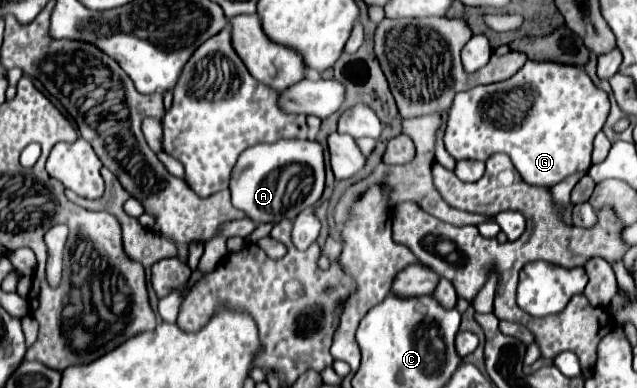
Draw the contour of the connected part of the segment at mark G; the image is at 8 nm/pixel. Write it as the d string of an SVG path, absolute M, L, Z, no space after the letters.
M528 60L512 78L476 86L454 98L444 146L454 160L486 162L492 154L508 154L528 184L552 188L564 178L590 168L592 140L606 124L608 114L608 94L596 88L582 68Z

